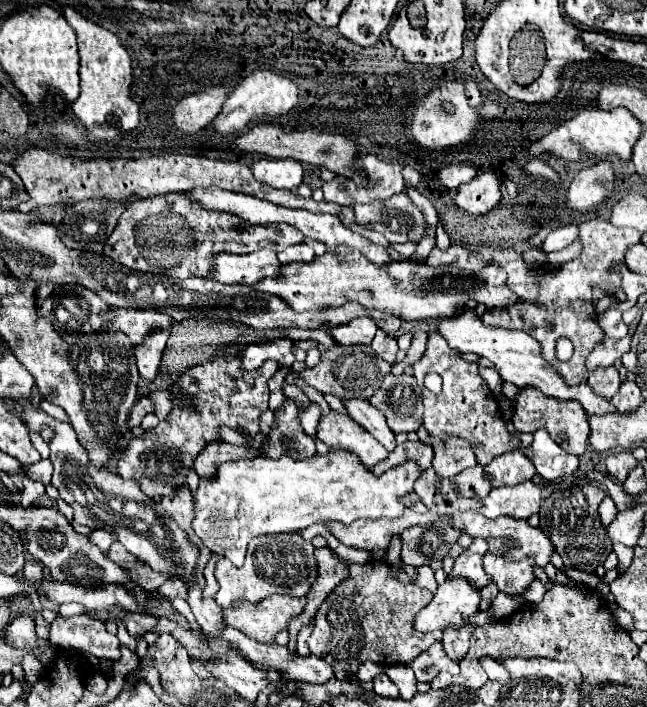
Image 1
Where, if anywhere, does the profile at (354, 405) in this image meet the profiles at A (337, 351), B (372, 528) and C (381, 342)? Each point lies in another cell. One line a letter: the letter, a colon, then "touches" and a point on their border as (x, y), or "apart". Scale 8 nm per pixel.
A: touches (357, 398)
B: apart
C: apart

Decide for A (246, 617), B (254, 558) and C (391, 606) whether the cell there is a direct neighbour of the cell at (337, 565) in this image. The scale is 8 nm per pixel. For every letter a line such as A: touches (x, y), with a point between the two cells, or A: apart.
A: touches (297, 615)
B: touches (316, 572)
C: touches (334, 589)

